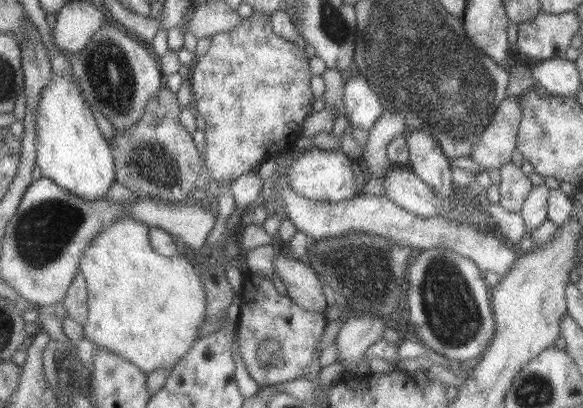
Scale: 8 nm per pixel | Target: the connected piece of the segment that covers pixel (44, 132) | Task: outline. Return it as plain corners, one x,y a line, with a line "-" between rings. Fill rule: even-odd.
62,72
52,74
52,80
43,88
39,100
37,100
37,114
35,114
35,166
39,168
43,178
47,178
57,184
61,190
69,192
81,200
101,200
109,190
114,180
114,163
112,154
99,131
95,119
91,114
91,108
87,106
79,89
71,80
77,83
74,76

